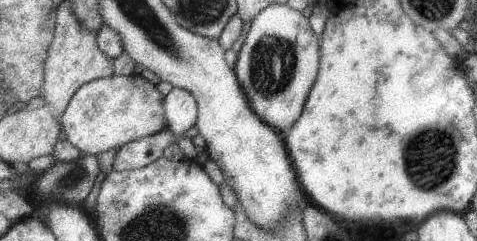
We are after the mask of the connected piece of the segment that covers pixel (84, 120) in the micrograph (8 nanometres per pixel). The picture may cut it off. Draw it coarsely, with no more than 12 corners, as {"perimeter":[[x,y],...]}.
{"perimeter":[[141,74],[83,84],[59,116],[85,155],[167,127]]}

